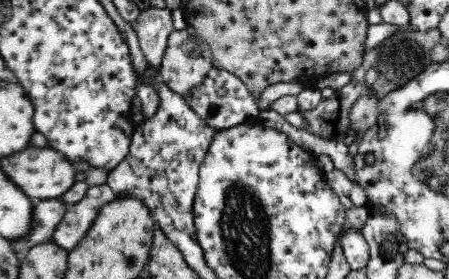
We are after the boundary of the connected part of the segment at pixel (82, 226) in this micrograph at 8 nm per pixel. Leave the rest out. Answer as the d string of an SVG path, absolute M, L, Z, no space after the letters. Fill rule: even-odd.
M108 183L89 187L86 195L78 203L67 206L62 221L54 229L52 241L68 252L75 249L92 227L100 209L116 197Z

